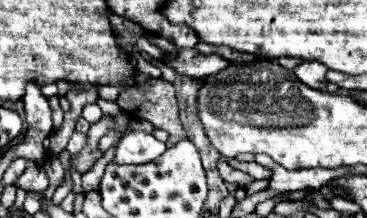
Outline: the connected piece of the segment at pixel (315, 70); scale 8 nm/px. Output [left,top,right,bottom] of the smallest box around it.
[292,62,328,90]

